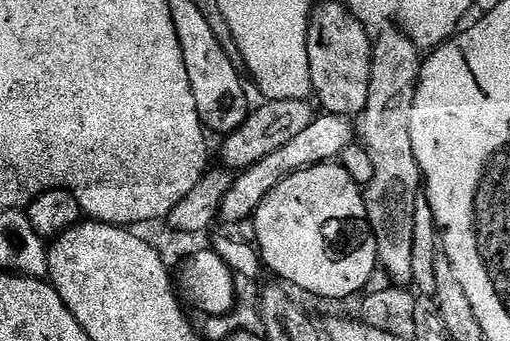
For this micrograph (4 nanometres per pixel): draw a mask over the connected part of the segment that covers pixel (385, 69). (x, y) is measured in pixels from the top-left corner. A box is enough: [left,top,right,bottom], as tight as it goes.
[357,26,423,286]

